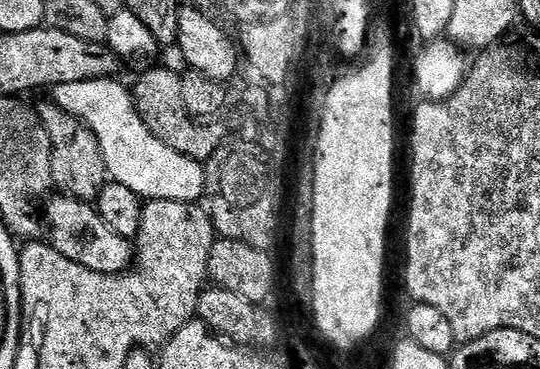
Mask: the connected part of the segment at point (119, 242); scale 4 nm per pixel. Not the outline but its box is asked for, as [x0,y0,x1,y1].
[45,195,134,274]

